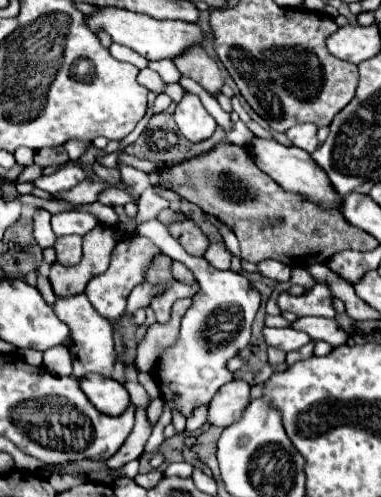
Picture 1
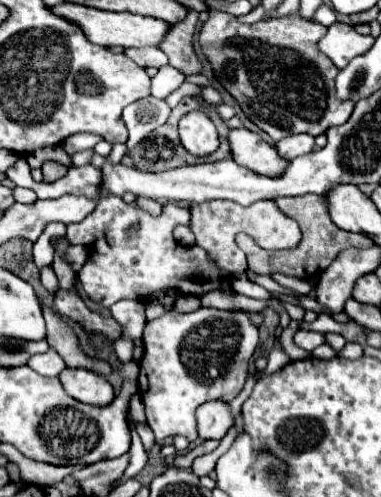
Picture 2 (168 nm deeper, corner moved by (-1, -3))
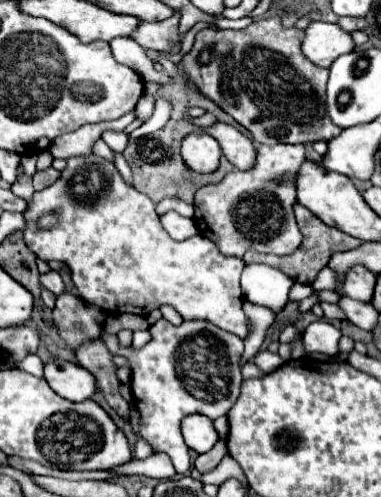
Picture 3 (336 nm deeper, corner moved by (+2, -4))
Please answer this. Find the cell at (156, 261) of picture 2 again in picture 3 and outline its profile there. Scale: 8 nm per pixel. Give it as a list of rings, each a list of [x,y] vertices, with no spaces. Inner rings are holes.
[[[93,154],[67,158],[67,166],[61,172],[61,176],[49,188],[33,194],[29,208],[23,212],[23,216],[25,216],[23,240],[27,248],[33,250],[45,262],[59,260],[67,264],[71,280],[79,290],[79,296],[85,302],[97,306],[101,312],[107,314],[127,312],[127,314],[147,316],[151,310],[169,304],[183,316],[183,320],[205,320],[243,340],[251,332],[251,324],[243,312],[243,296],[239,286],[239,276],[245,266],[243,258],[223,256],[219,248],[205,236],[193,236],[183,242],[173,240],[163,230],[155,212],[155,204],[145,194],[137,192],[133,186],[123,182],[113,162],[107,162]],[[89,168],[99,170],[103,184],[101,188],[91,186],[91,192],[87,188],[79,190],[77,184],[73,184],[73,178],[79,174],[79,170],[89,170]],[[49,212],[59,214],[57,222],[49,228],[41,228],[39,218]]]

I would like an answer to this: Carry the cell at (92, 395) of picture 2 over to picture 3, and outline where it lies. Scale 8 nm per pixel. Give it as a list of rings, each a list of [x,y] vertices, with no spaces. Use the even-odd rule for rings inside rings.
[[[51,360],[45,364],[45,380],[51,384],[53,392],[71,402],[87,400],[97,390],[93,376],[89,376],[85,368],[63,360]]]

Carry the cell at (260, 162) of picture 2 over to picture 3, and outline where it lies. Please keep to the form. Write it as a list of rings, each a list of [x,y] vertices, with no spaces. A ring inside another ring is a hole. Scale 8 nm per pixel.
[[[215,122],[213,126],[205,128],[205,132],[209,136],[213,136],[225,158],[239,170],[245,170],[245,168],[251,168],[253,166],[253,160],[255,160],[255,146],[253,142],[243,136],[237,128],[229,126],[229,124],[223,124],[223,122]]]

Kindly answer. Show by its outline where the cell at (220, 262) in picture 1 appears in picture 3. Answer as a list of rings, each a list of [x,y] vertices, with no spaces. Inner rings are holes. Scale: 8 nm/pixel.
[[[259,144],[253,168],[231,170],[219,184],[203,186],[197,190],[193,206],[195,206],[195,222],[197,222],[199,232],[205,238],[213,240],[225,256],[241,258],[247,250],[277,254],[277,256],[291,254],[301,244],[301,232],[297,228],[295,214],[293,214],[293,204],[297,202],[293,176],[297,174],[303,160],[305,160],[305,146],[301,146],[301,144],[297,144],[297,146],[291,146],[291,144],[261,146]]]

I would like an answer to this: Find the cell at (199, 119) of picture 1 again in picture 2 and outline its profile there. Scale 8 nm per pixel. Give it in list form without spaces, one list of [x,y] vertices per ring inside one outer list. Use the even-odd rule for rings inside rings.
[[[202,111],[186,113],[180,123],[180,141],[192,155],[208,155],[218,149],[218,131],[212,119]]]

